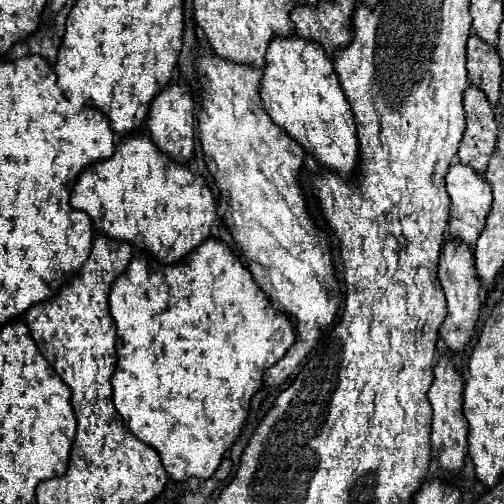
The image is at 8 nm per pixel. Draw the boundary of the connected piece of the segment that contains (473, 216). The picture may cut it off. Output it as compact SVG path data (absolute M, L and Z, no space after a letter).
M459 162L451 164L451 168L445 176L445 182L447 182L447 192L451 196L447 236L451 240L459 240L459 242L465 242L465 244L473 246L477 242L481 230L485 228L485 220L487 220L487 214L489 214L491 204L493 204L491 188L489 188L489 184L485 182L483 176L477 176L477 172L473 172L473 168L469 168L465 164L459 164Z

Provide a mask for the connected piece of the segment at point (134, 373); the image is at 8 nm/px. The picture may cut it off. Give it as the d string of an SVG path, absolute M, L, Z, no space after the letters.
M209 236L205 242L201 242L197 248L193 248L189 254L183 256L183 260L175 262L175 264L161 264L159 260L155 260L149 252L137 250L129 262L129 268L117 276L117 280L111 284L111 294L109 294L109 308L111 308L111 316L117 324L117 368L115 374L111 378L111 386L113 386L113 404L117 408L117 412L123 416L127 428L139 438L145 440L145 444L149 444L151 448L155 448L161 456L161 462L167 470L167 474L173 480L187 480L191 476L197 478L209 478L225 450L235 442L235 438L241 432L241 426L247 418L249 412L249 402L251 396L261 388L261 376L265 372L265 368L273 366L275 362L279 362L283 358L283 354L289 350L289 346L295 342L295 326L289 320L289 316L285 312L279 312L273 308L269 296L255 284L253 274L249 272L249 268L235 256L235 252L219 238Z

